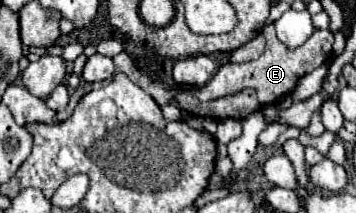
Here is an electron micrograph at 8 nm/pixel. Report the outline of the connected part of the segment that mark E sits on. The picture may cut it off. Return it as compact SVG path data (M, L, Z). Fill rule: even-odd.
M272 23L264 27L264 37L266 37L266 51L262 53L260 59L248 63L224 63L206 85L194 87L194 97L198 97L200 101L210 101L224 95L240 93L244 89L256 89L256 95L262 105L278 103L284 95L290 95L294 91L300 77L308 75L312 69L316 69L328 59L334 43L334 33L330 29L314 29L314 33L308 37L304 45L290 49L276 37Z

